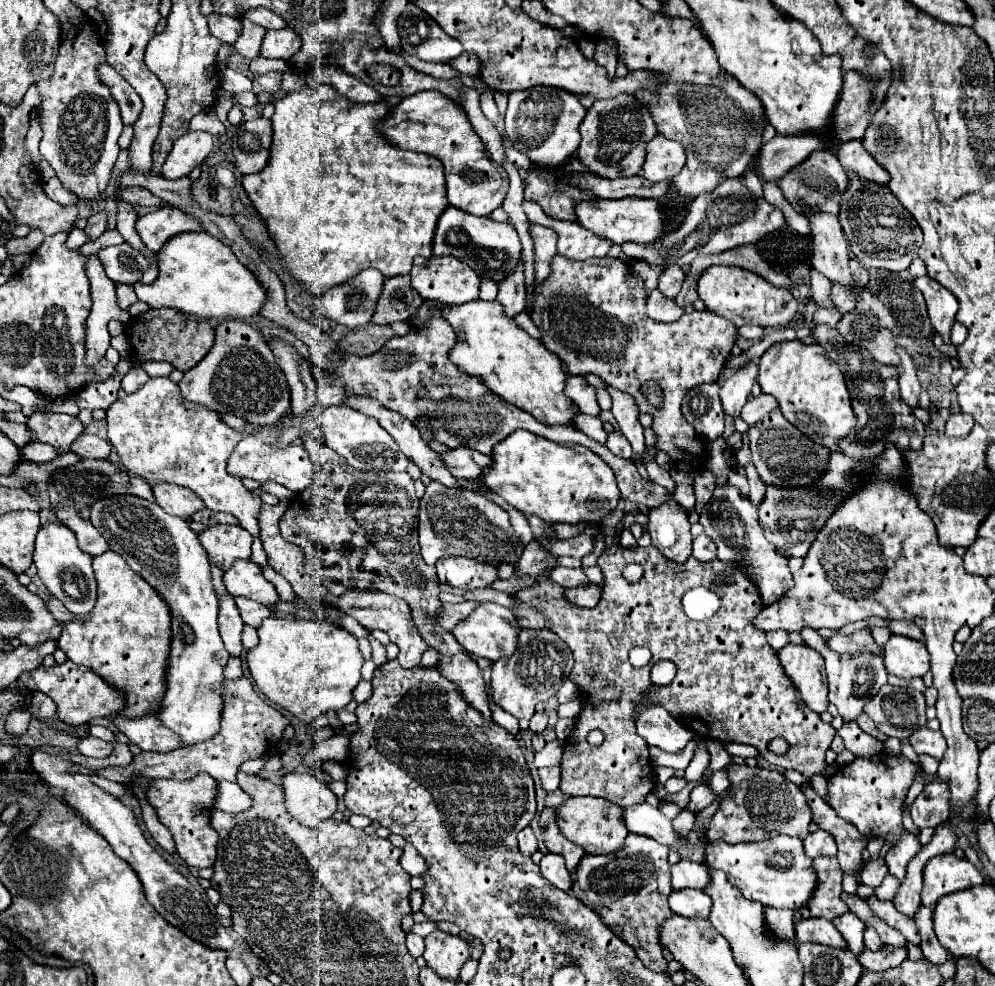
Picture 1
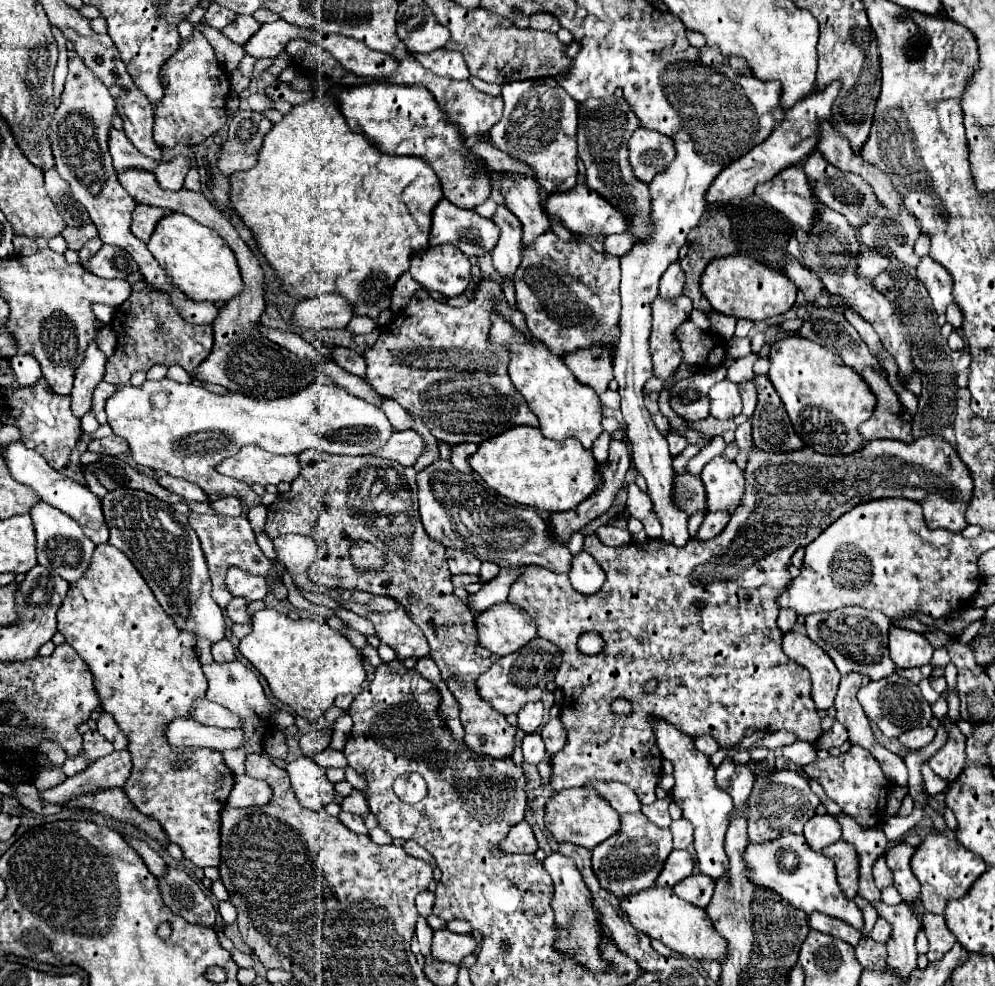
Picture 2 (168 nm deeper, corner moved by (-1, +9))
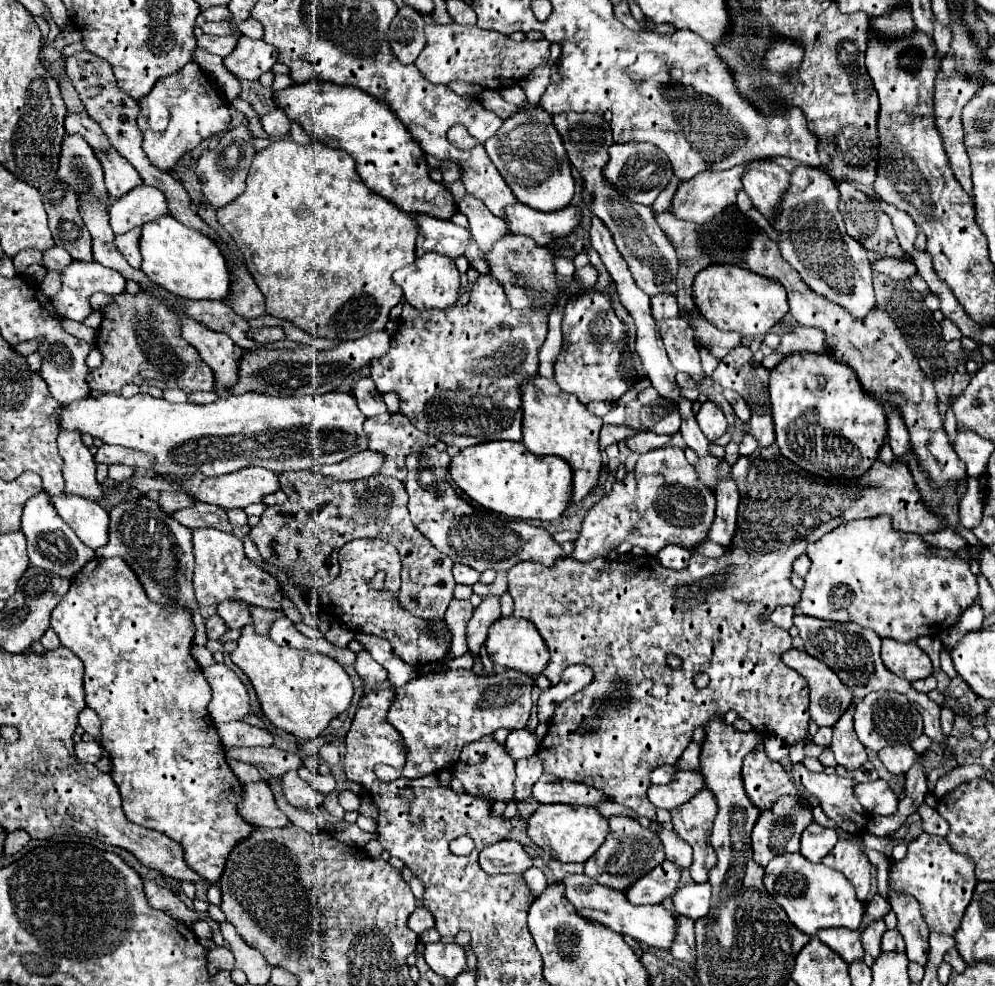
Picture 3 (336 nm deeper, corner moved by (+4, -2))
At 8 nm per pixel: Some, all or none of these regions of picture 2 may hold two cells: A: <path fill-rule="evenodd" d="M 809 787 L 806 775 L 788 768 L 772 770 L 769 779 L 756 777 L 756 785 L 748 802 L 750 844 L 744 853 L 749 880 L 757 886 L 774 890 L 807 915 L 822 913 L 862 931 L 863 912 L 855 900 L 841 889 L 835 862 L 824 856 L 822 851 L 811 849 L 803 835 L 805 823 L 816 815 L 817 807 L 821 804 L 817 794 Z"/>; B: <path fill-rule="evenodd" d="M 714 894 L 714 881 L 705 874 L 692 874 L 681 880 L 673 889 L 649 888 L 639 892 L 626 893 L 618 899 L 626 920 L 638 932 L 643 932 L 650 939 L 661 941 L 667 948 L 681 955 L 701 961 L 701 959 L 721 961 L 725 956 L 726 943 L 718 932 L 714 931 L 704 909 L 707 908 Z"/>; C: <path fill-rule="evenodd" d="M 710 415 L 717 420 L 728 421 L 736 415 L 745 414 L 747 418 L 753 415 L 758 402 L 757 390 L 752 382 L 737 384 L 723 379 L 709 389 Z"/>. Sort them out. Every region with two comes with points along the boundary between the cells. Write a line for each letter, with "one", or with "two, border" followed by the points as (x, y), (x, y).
A: two, border (802, 835), (789, 833), (767, 842), (750, 843)
B: two, border (672, 891), (686, 901), (703, 909)
C: two, border (738, 384), (737, 392), (740, 396), (742, 411)

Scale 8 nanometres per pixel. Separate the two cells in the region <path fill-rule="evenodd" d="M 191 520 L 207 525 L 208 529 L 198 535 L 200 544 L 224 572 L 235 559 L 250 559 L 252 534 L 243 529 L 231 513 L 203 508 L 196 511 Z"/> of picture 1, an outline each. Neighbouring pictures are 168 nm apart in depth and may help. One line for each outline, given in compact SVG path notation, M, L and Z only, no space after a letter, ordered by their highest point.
M203 508L200 511L196 511L192 515L191 520L200 522L201 524L207 525L236 525L239 521L236 517L233 517L231 513L212 511L212 509Z
M239 524L211 525L198 537L209 558L220 565L224 572L235 559L250 559L252 534Z

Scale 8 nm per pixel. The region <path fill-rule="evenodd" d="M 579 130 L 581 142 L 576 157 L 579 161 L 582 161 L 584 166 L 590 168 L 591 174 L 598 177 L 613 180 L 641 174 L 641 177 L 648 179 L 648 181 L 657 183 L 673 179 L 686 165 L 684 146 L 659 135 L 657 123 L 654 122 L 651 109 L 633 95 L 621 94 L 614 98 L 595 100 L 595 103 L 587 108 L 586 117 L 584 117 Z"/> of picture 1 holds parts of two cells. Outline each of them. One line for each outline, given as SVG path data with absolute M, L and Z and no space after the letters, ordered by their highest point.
M621 94L614 98L595 100L595 103L587 108L586 117L579 127L581 142L576 152L576 157L584 166L590 168L590 172L605 179L632 177L641 174L647 153L647 143L659 135L657 123L654 122L651 109L640 99L633 95Z
M657 135L647 143L644 166L641 177L657 183L671 180L686 165L686 151L684 146L676 141Z

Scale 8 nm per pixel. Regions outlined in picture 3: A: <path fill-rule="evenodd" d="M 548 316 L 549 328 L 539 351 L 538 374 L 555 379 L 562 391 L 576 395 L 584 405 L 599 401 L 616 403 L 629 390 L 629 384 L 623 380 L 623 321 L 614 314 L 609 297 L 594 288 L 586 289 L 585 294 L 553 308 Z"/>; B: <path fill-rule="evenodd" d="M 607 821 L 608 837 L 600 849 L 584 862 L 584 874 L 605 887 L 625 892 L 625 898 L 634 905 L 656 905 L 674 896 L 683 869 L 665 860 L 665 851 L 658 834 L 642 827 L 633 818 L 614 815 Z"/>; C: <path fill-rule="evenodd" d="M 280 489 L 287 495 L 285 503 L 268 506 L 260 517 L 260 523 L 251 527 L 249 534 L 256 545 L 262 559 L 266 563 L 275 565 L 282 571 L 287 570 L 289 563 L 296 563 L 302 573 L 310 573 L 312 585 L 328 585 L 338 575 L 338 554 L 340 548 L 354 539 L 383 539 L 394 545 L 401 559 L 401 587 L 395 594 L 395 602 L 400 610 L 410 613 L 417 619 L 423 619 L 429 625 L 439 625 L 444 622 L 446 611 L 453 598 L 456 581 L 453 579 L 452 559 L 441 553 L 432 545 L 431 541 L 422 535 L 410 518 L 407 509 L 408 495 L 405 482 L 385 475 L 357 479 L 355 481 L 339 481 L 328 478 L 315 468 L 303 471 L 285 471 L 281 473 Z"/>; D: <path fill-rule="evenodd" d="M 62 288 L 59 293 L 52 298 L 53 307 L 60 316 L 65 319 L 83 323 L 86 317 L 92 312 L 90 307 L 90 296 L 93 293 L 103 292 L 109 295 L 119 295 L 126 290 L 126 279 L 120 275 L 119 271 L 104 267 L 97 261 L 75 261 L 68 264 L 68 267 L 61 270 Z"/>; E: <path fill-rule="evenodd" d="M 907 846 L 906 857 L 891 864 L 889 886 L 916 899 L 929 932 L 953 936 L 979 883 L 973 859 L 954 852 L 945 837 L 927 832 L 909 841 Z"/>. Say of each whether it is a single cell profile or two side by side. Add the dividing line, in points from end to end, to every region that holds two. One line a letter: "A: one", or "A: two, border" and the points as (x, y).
A: two, border (564, 304), (560, 321), (562, 346), (552, 366), (553, 377)
B: two, border (664, 860), (644, 874), (624, 891)
C: one
D: one
E: one

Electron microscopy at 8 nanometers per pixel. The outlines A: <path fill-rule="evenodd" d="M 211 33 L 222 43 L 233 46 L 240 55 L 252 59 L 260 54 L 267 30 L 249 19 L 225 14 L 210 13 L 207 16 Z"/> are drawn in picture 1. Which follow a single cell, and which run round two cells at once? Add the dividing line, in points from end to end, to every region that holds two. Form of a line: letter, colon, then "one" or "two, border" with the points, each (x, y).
A: two, border (241, 17), (241, 32), (233, 46)

